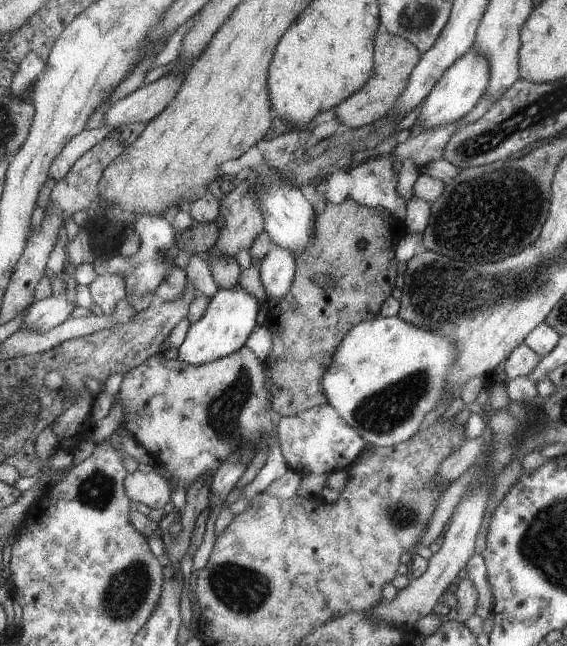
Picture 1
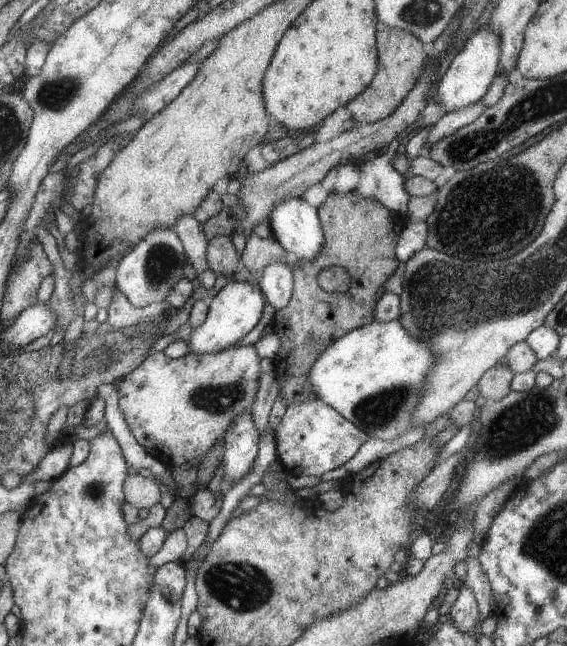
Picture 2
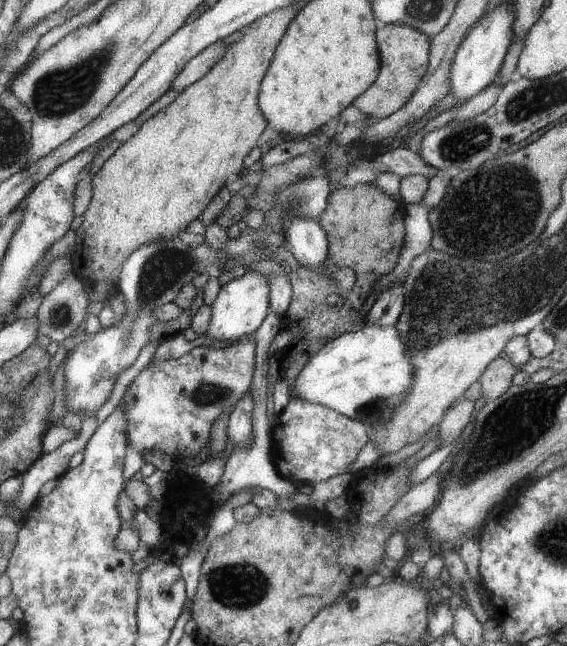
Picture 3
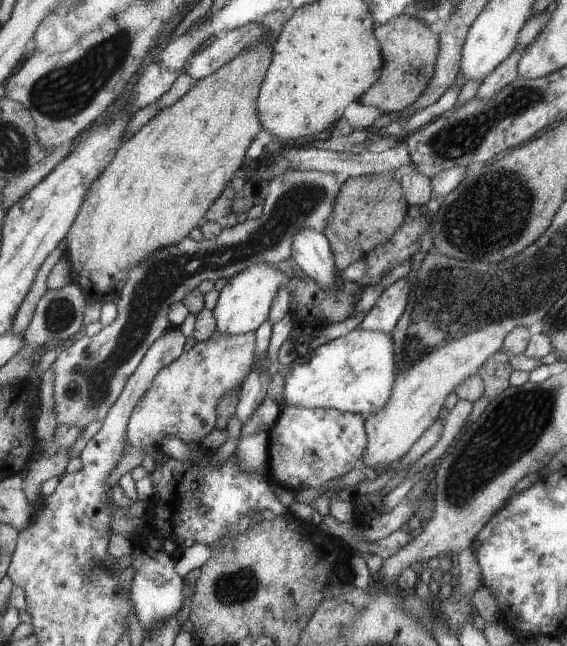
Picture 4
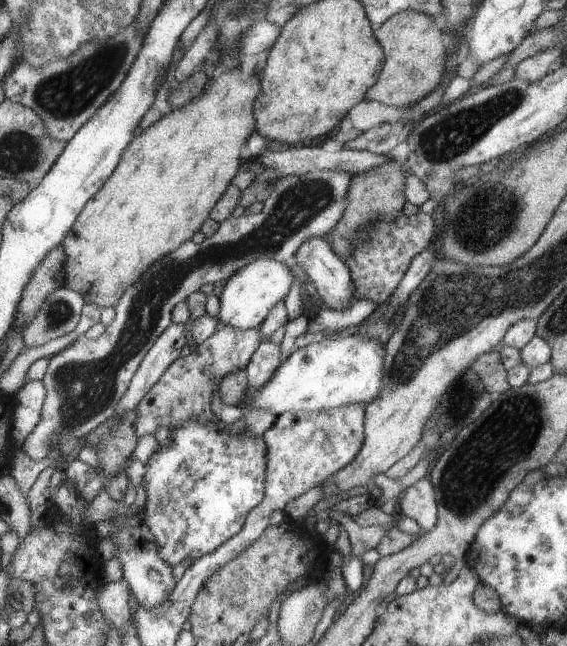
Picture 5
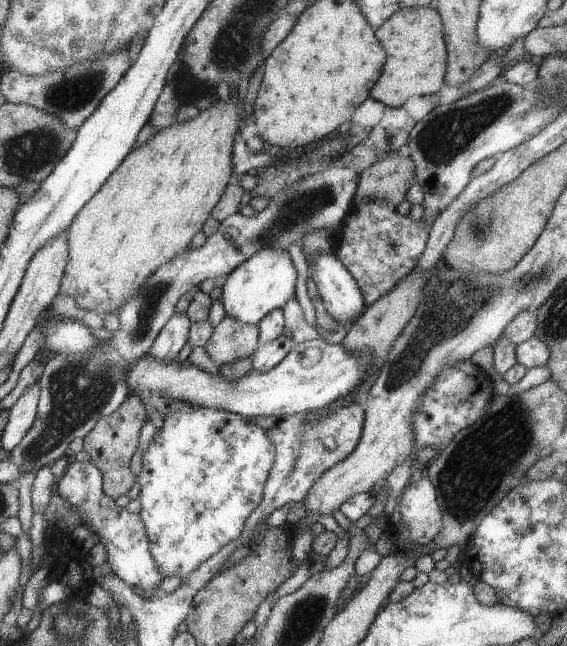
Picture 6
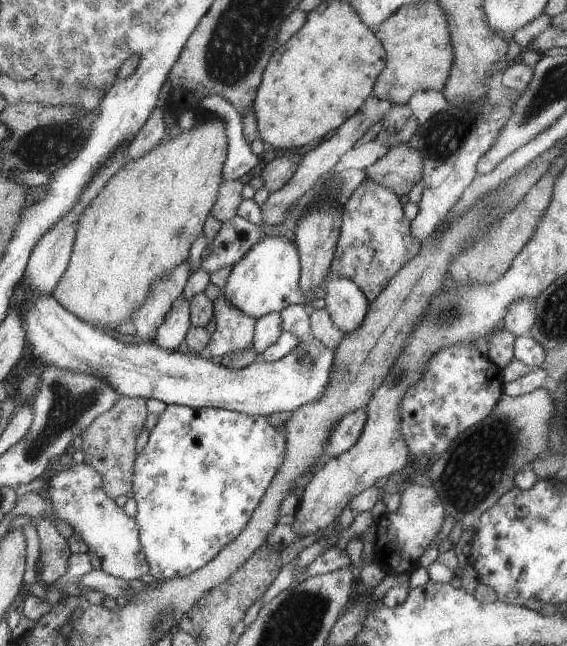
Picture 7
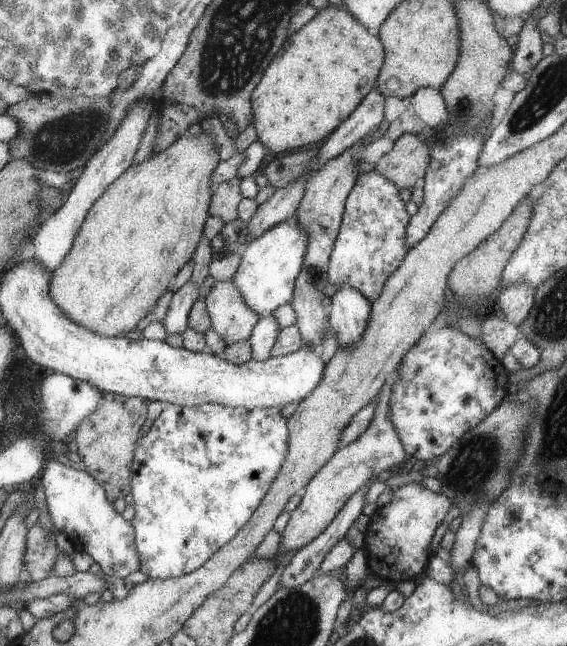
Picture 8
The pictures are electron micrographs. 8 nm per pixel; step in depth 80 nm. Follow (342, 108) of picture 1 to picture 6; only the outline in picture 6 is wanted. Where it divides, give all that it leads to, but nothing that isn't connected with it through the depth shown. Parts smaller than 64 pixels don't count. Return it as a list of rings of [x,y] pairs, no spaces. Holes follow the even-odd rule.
[[[432,5],[395,11],[374,31],[374,36],[381,44],[386,60],[368,97],[385,107],[401,107],[410,97],[433,95],[441,89],[446,68],[446,46],[441,18]]]

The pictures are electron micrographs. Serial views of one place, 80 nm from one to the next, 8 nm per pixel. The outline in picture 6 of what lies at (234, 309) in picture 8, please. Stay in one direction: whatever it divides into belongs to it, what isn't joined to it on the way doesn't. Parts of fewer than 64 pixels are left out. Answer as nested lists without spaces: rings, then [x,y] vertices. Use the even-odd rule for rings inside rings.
[[[224,318],[213,328],[213,332],[203,347],[209,360],[217,367],[225,362],[235,362],[247,358],[257,348],[258,331],[253,324],[233,322],[233,318]]]

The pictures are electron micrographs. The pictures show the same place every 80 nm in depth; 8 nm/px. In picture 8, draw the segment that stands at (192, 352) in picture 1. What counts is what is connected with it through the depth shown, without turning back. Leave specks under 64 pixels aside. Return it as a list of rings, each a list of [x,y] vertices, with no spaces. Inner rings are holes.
[[[295,213],[281,219],[261,236],[245,244],[241,251],[240,263],[231,280],[243,302],[256,315],[270,314],[275,307],[290,301],[294,280],[299,274],[305,247],[306,234],[296,219]]]

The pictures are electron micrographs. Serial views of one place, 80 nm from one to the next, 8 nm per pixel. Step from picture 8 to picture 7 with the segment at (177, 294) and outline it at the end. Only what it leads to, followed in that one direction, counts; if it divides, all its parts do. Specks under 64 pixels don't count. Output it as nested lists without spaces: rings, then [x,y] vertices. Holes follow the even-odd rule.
[[[175,298],[167,310],[163,322],[157,325],[153,346],[163,350],[176,350],[190,328],[189,302],[185,298]]]

